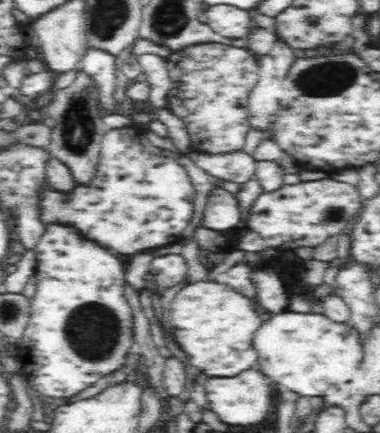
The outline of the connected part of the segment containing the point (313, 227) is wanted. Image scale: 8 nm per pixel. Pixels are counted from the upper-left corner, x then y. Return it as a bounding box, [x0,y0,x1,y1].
[247,176,363,251]

